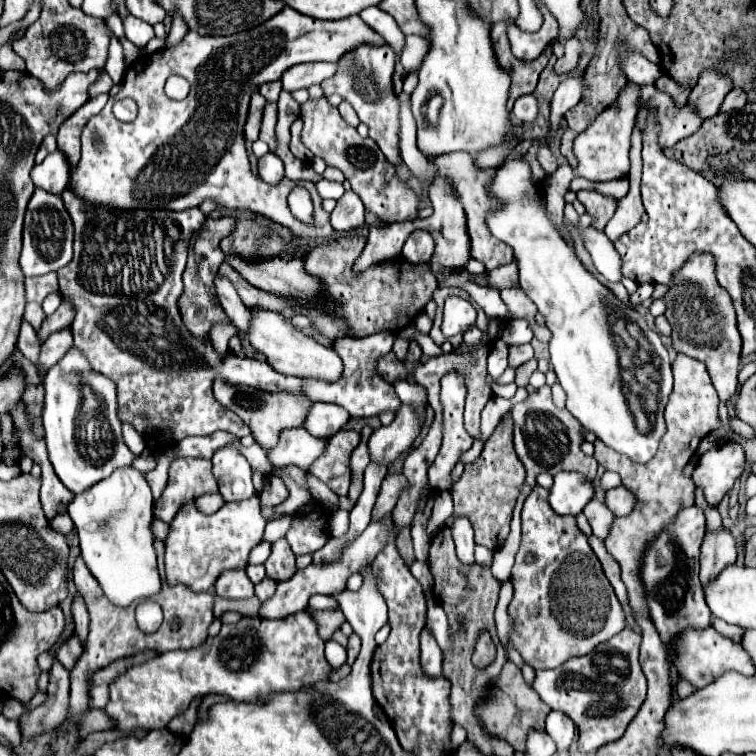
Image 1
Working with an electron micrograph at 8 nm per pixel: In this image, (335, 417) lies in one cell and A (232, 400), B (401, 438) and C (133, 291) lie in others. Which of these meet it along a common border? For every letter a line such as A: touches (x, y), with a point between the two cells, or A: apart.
A: touches (307, 414)
B: apart
C: touches (337, 404)

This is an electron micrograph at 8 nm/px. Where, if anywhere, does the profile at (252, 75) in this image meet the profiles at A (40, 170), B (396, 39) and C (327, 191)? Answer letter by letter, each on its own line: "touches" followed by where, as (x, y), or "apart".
A: touches (69, 178)
B: touches (372, 28)
C: touches (317, 191)

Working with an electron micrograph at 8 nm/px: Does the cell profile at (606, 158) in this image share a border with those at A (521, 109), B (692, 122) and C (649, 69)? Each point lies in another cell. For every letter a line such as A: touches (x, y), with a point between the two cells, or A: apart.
A: apart
B: touches (640, 104)
C: touches (634, 82)

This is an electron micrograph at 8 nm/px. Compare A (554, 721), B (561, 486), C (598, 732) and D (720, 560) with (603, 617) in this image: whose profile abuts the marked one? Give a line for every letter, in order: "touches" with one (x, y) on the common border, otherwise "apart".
A: apart
B: touches (554, 510)
C: touches (581, 655)
D: apart

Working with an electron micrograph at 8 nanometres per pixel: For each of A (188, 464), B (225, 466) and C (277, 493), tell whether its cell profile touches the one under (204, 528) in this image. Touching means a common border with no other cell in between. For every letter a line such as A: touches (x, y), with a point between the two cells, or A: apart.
A: touches (180, 510)
B: touches (241, 499)
C: touches (259, 501)

